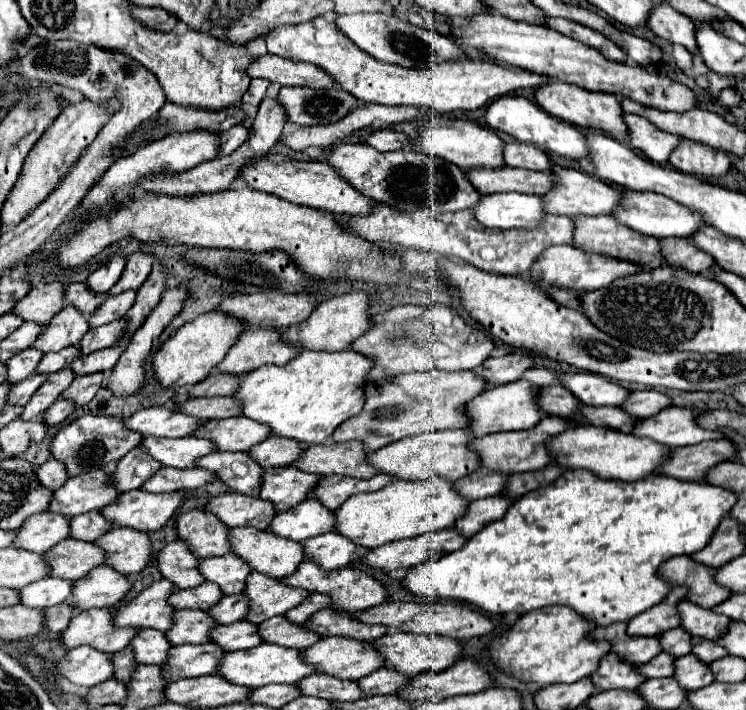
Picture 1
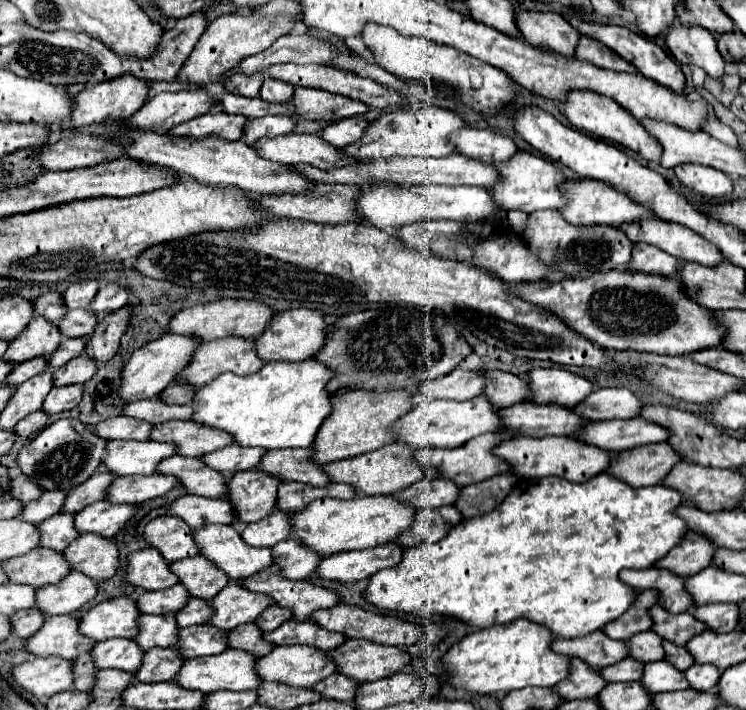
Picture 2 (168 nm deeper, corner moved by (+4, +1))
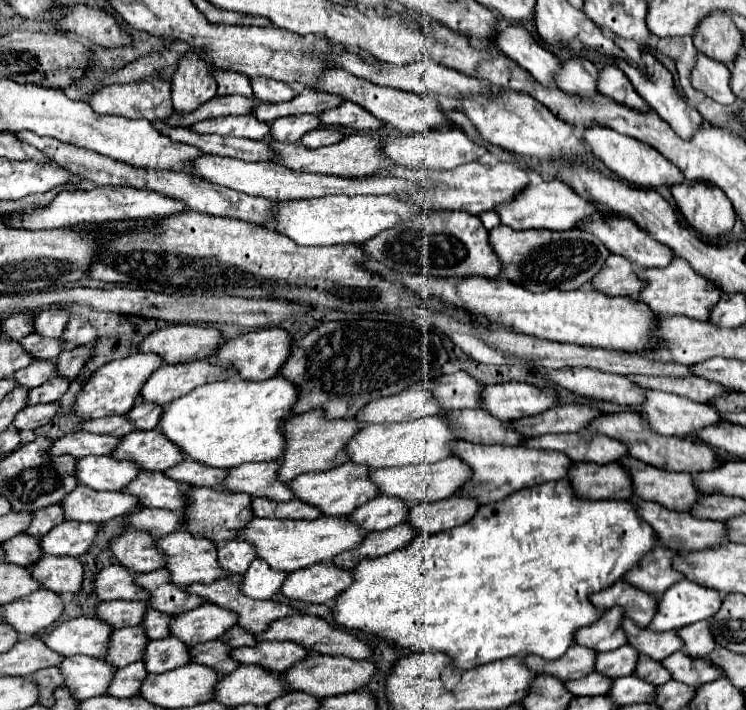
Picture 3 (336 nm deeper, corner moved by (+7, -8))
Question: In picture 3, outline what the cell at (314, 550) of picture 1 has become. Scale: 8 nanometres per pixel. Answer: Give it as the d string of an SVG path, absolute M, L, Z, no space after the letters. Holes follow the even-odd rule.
M255 559L245 571L239 589L243 595L251 599L269 599L281 589L285 577L287 573L273 571L267 567L267 563L261 563L261 559Z

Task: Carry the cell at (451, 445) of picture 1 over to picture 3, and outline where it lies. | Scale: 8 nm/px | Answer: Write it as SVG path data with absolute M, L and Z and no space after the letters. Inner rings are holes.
M343 463L335 469L321 471L321 473L303 473L297 479L289 481L287 485L293 491L295 499L317 507L327 517L347 517L353 509L361 507L363 503L379 495L377 487L369 483L369 467L361 467L355 463Z

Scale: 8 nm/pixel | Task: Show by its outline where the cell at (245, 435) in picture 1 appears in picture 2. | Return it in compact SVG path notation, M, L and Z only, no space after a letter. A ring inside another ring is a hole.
M186 420L156 424L150 440L174 442L178 446L178 454L182 456L204 456L212 450L232 444L232 438L228 438L228 434L220 434L220 430L212 430L212 426L196 426L196 422Z

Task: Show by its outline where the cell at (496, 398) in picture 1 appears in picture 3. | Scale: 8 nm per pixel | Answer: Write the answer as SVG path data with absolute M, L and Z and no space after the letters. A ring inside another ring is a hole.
M439 415L423 417L417 421L401 421L401 423L385 423L385 425L363 425L353 439L345 445L345 453L351 463L365 465L371 469L381 467L401 467L415 463L435 463L451 455L449 443L455 439L453 429Z

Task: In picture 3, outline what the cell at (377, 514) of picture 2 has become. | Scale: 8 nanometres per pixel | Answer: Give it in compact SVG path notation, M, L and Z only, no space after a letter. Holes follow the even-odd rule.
M253 517L249 527L245 527L245 531L241 531L241 535L237 537L251 543L257 559L265 561L271 569L293 573L315 563L331 561L335 555L357 547L363 541L365 531L351 521L345 521L345 517L319 517L313 521L281 521Z

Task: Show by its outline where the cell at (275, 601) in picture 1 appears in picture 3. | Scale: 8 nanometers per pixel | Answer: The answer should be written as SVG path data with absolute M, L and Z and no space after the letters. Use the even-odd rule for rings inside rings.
M203 603L193 611L175 615L171 619L169 633L187 647L193 647L197 643L219 639L235 623L237 615L233 615L233 611L225 611L213 603Z

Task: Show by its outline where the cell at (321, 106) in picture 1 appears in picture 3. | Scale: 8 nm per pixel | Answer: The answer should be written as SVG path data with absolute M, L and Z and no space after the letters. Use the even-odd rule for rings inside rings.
M345 101L341 107L329 109L319 115L323 125L335 125L335 127L347 127L355 129L359 133L369 133L369 131L379 131L385 127L379 119L375 119L367 109L363 109L357 103Z

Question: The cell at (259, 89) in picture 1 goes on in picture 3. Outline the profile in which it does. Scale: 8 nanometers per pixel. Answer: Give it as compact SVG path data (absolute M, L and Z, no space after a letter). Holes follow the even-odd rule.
M213 71L213 79L217 79L217 95L243 95L253 97L249 77L233 73L233 71Z

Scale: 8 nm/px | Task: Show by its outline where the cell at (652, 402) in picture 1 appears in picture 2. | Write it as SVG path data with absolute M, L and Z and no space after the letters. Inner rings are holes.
M600 388L574 410L594 422L612 418L634 418L644 408L644 402L628 388Z

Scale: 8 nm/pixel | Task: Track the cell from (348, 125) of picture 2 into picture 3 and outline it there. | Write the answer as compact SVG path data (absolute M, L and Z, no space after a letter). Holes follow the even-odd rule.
M321 127L321 129L315 129L315 131L309 131L307 135L301 137L301 143L309 149L317 149L317 147L323 147L323 145L335 145L343 139L343 133L339 129L333 129L333 127Z

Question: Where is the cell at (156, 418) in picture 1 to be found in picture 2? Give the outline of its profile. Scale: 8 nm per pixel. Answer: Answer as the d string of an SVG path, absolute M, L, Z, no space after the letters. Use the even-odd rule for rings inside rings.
M114 416L96 426L96 434L106 440L148 440L152 432L150 422L136 422L136 418Z

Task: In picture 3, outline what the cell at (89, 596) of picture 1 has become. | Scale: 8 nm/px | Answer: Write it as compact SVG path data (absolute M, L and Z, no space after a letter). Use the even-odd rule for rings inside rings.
M37 589L9 605L1 605L3 623L11 625L19 635L35 635L51 627L63 613L63 601L57 593Z

